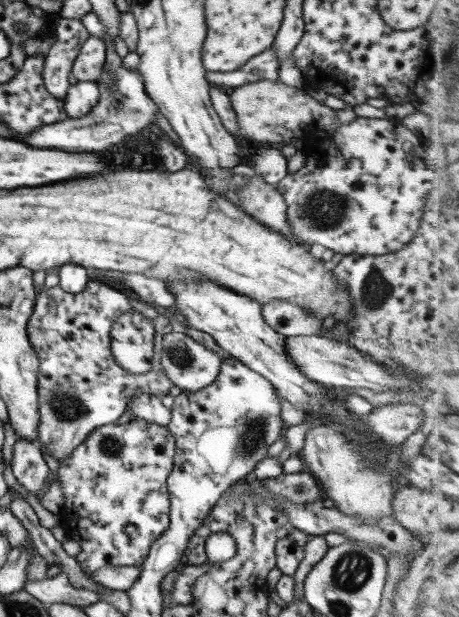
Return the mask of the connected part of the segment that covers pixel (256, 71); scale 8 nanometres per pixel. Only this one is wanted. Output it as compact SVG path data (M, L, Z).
M268 49L266 53L254 56L242 65L240 69L222 72L206 73L206 80L209 86L216 88L238 88L248 83L256 81L276 81L279 80L278 69L280 59L276 57L274 49Z

